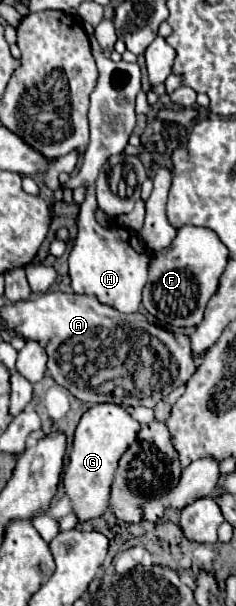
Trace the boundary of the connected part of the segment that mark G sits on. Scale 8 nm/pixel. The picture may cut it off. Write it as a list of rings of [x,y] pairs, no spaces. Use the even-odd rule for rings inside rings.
[[[101,403],[87,409],[77,425],[73,449],[69,455],[69,465],[63,475],[63,485],[67,491],[67,497],[73,503],[73,511],[79,519],[79,523],[85,523],[89,519],[97,519],[105,513],[109,495],[111,495],[111,483],[117,469],[117,461],[127,451],[131,441],[135,439],[139,431],[139,423],[121,407],[115,403]]]

